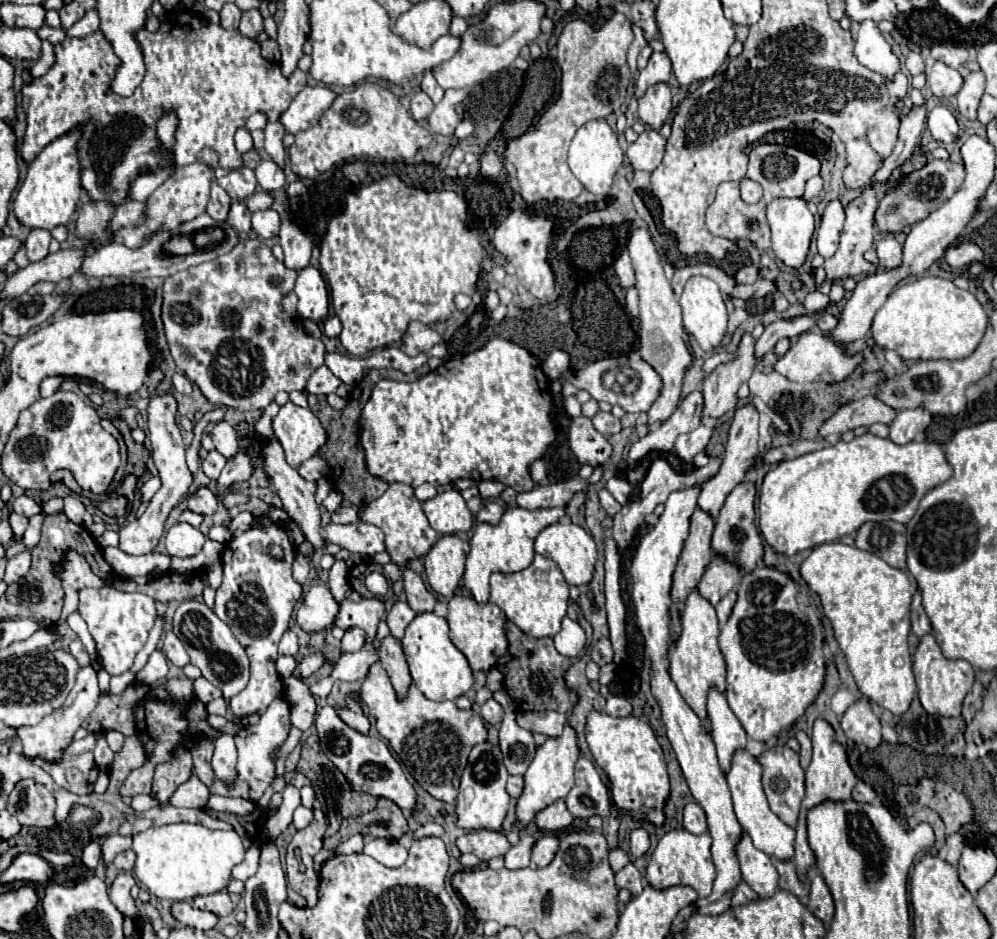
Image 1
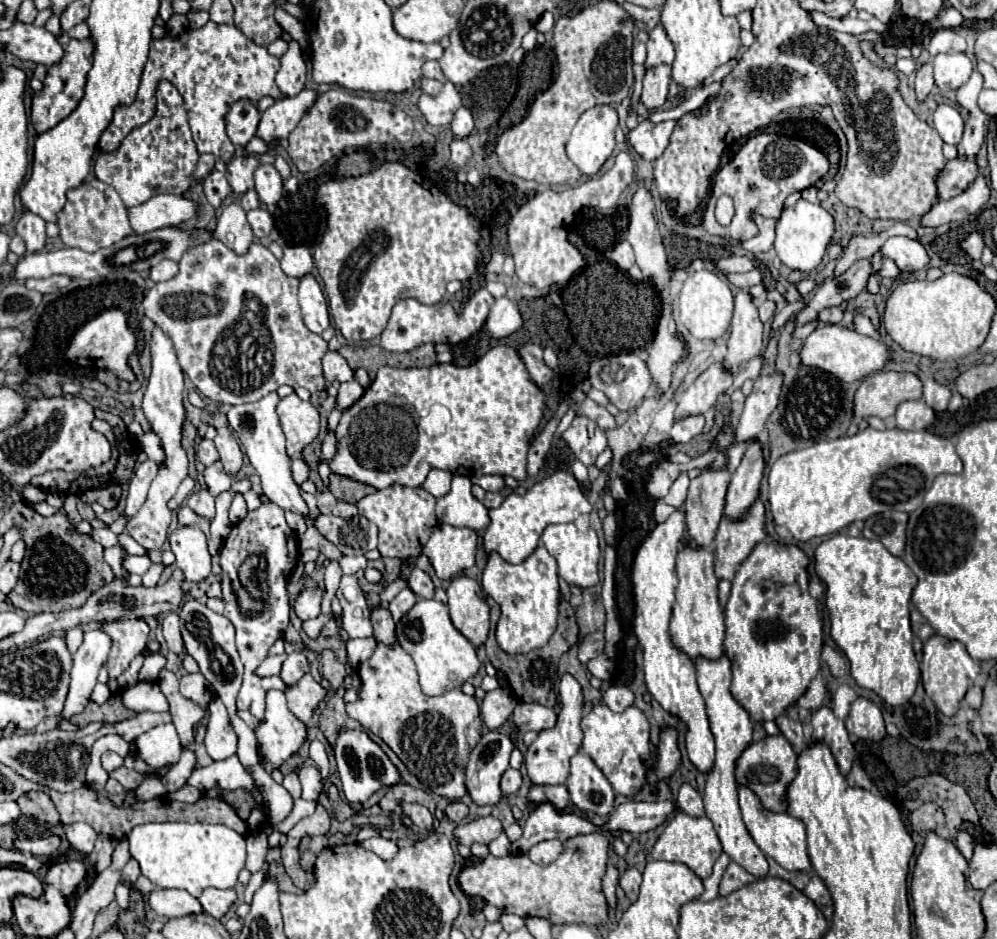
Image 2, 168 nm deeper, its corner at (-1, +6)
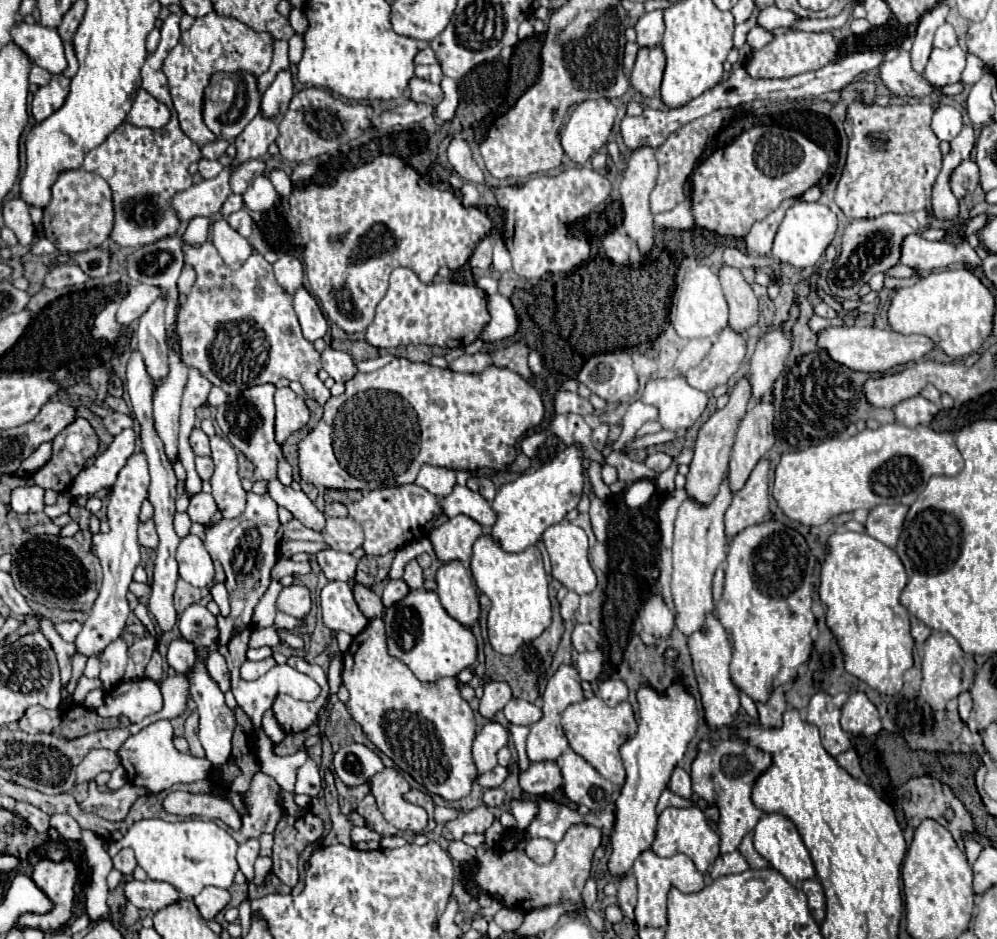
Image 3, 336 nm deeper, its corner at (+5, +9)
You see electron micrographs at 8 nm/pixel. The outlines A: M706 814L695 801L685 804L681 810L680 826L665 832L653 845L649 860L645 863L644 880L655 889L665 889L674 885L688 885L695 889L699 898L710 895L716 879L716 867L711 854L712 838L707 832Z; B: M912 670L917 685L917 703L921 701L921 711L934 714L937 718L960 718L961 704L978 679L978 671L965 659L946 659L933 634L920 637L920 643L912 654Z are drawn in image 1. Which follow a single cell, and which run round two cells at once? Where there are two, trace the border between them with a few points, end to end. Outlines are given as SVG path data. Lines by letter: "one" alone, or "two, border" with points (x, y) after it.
A: two, border (680, 826), (695, 834), (706, 832)
B: one

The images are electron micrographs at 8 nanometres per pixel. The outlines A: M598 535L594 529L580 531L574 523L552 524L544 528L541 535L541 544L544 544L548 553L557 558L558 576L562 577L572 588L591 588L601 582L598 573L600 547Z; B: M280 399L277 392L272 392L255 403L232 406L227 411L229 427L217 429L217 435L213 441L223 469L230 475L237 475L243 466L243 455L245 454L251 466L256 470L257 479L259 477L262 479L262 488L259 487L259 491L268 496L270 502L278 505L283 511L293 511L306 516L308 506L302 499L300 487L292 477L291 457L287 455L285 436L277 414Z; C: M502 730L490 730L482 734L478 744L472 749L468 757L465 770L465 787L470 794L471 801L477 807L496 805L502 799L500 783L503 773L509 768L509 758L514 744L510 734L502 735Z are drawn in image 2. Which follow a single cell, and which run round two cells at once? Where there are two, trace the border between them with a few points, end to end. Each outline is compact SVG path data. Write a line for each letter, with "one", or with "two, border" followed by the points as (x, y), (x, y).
A: one
B: two, border (229, 427), (237, 440), (244, 453)
C: one

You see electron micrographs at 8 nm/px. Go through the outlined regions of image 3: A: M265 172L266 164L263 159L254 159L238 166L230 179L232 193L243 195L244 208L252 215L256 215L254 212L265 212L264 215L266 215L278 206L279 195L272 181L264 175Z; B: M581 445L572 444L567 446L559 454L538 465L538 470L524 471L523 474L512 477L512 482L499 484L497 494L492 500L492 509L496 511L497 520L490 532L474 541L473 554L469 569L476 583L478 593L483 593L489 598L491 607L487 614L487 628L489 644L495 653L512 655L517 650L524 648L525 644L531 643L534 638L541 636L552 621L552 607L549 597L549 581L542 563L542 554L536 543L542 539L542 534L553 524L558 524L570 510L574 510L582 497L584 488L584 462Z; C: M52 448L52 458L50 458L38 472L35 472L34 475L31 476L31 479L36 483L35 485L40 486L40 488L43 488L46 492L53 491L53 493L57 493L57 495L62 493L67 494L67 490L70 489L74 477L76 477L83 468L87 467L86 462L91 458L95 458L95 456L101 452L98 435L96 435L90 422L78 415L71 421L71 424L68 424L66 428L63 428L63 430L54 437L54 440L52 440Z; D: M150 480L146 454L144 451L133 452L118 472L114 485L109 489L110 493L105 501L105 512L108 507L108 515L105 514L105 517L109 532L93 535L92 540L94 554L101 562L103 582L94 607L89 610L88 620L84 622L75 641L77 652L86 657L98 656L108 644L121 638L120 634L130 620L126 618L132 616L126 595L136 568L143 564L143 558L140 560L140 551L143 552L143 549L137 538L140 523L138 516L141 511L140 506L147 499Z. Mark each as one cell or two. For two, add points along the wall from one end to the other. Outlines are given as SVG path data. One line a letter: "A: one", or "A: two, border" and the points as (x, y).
A: two, border (263, 175), (257, 175), (247, 185), (243, 194)
B: two, border (490, 532), (506, 551), (520, 551), (529, 545), (535, 545)
C: one
D: one

